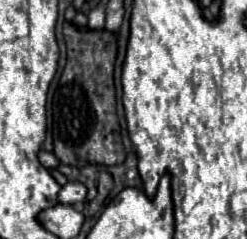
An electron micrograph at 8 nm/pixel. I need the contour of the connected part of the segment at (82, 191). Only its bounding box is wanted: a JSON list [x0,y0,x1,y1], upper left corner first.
[58,182,86,204]

